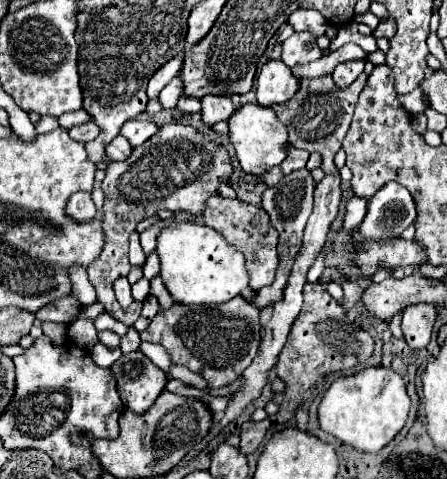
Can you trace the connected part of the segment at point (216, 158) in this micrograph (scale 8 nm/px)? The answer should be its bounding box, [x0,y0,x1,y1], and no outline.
[89,124,231,320]

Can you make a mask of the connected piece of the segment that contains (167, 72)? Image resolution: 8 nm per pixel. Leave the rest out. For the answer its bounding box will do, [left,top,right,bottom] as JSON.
[147,54,183,98]

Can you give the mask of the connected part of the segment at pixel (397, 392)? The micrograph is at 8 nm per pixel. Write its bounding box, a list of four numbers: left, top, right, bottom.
[317,366,411,452]

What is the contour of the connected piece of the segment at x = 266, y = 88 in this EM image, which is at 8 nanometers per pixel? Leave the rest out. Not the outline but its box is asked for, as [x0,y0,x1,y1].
[257,60,299,106]

